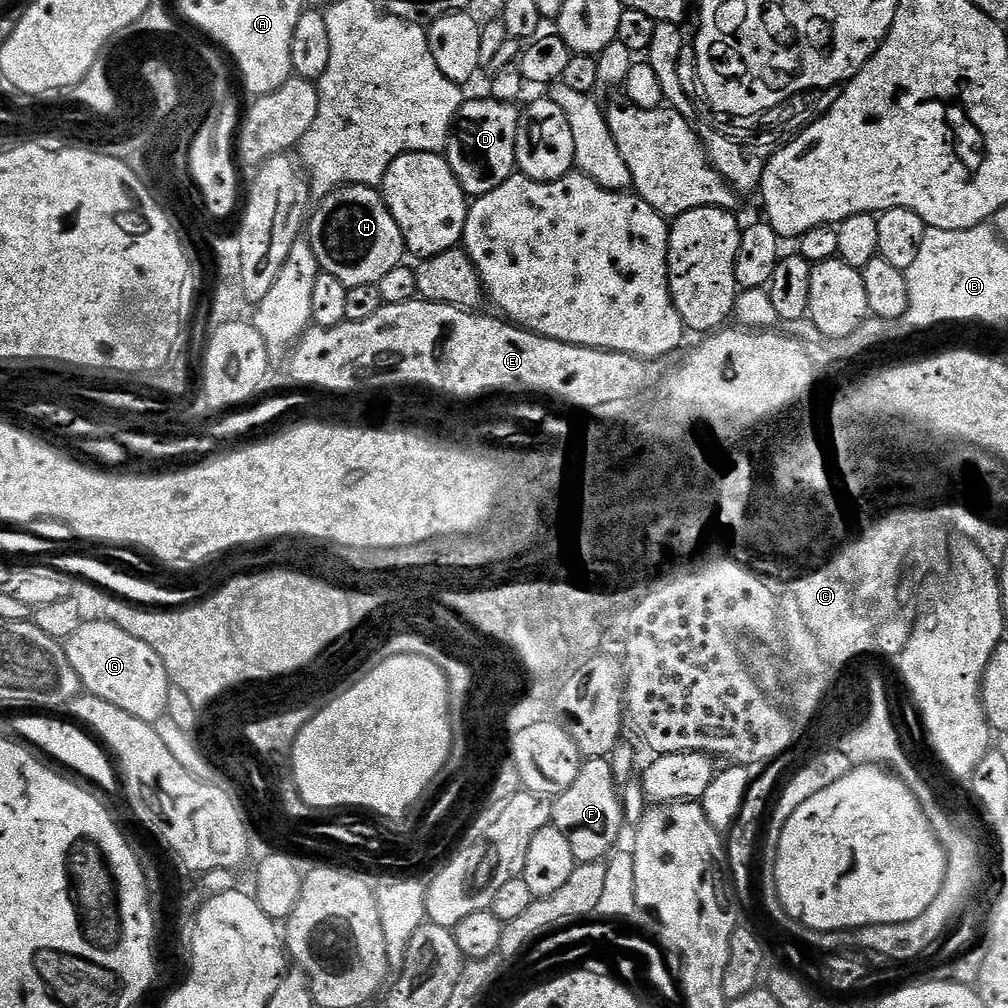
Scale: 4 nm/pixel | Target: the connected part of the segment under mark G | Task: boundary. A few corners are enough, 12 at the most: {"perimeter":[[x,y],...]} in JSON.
{"perimeter":[[88,618],[63,645],[87,695],[151,725],[166,666],[134,634]]}

